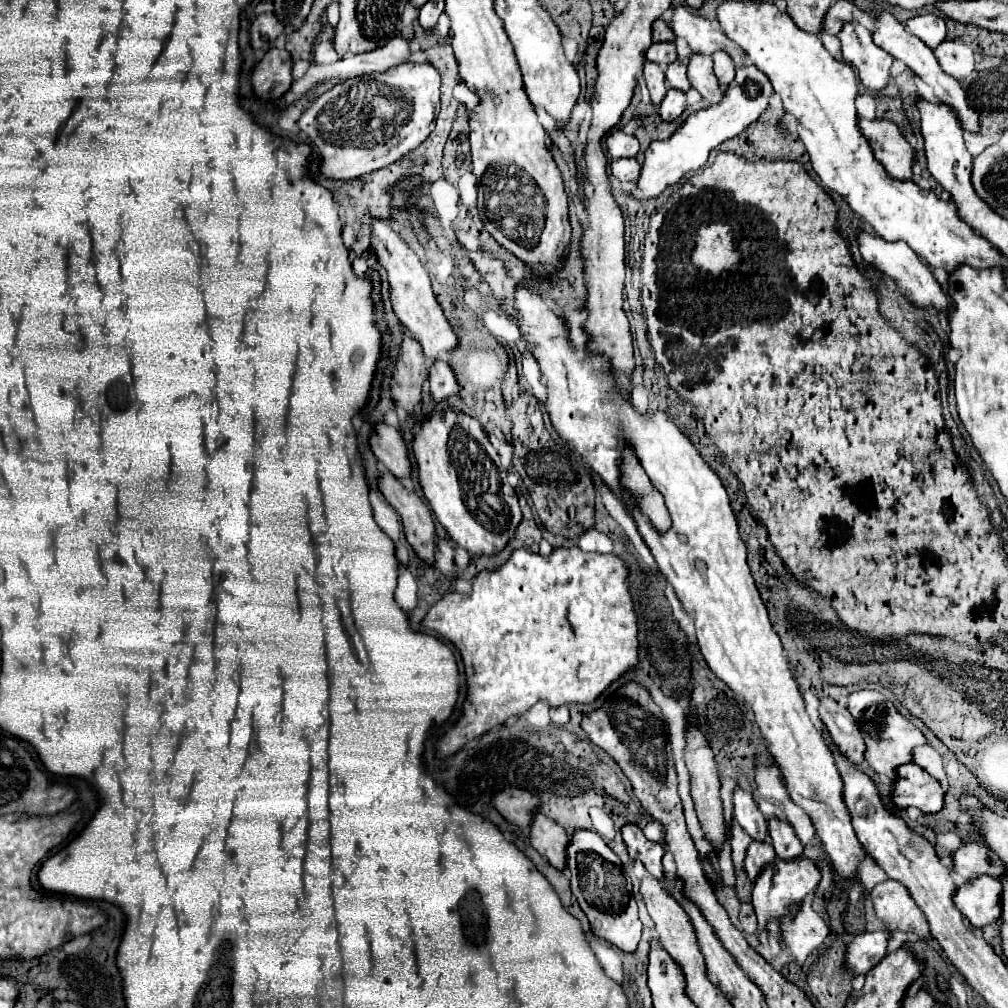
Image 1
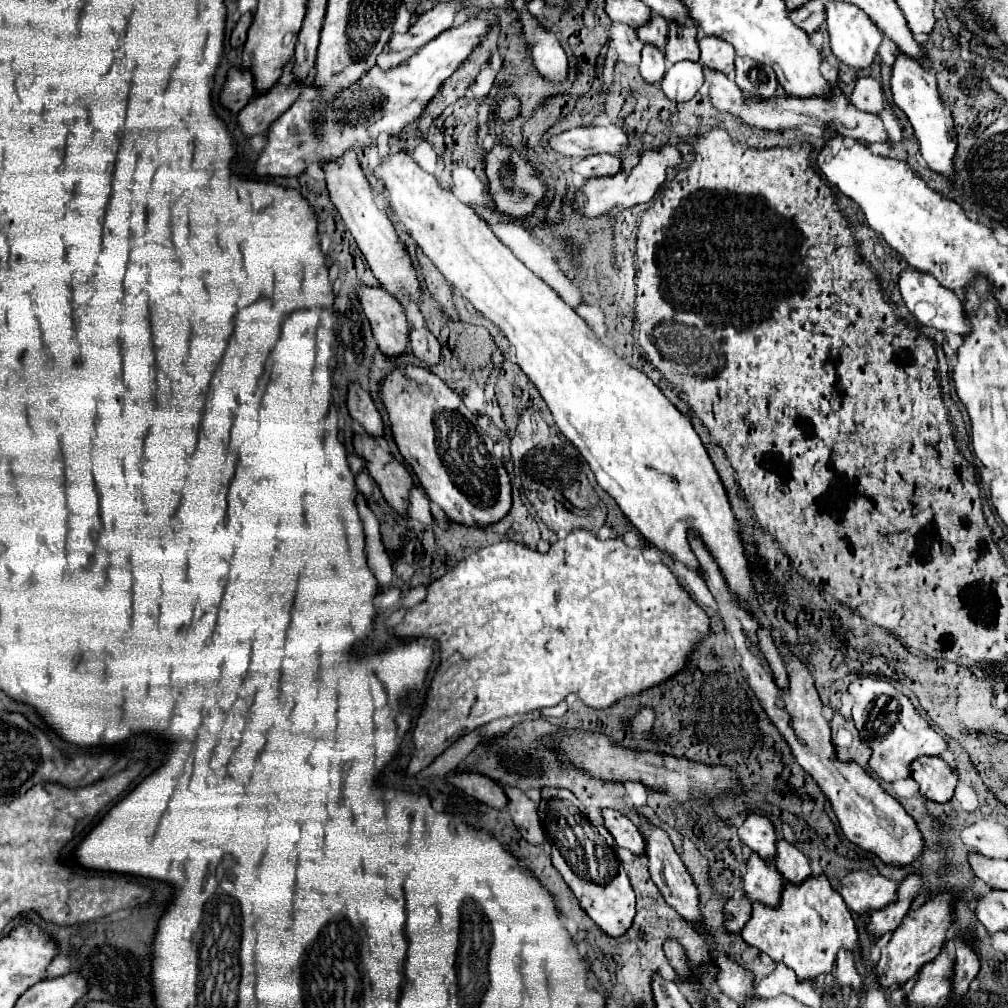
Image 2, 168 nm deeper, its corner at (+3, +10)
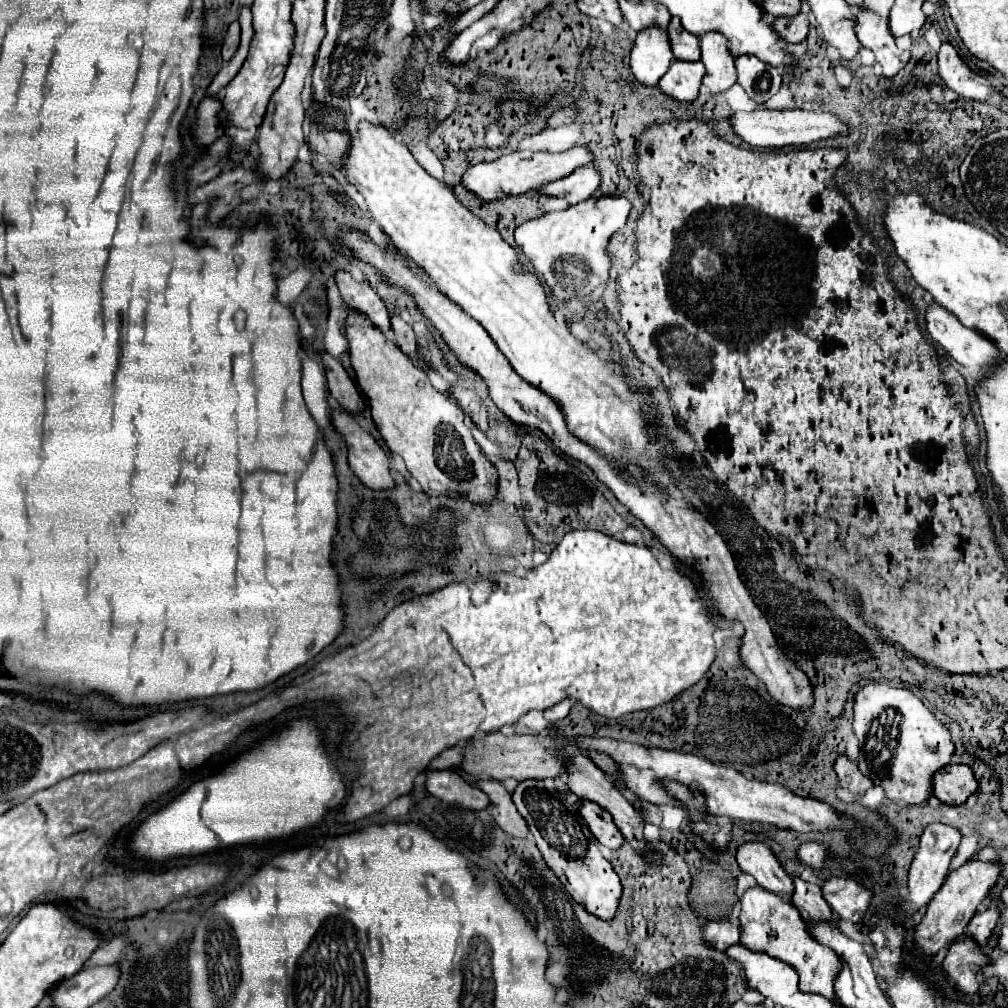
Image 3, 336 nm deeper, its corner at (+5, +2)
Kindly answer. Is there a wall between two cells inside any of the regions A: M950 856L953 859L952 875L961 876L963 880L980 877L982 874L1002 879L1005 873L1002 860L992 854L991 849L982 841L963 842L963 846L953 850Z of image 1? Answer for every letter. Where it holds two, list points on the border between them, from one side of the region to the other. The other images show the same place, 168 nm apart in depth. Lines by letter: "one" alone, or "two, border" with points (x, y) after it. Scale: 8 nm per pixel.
A: one

